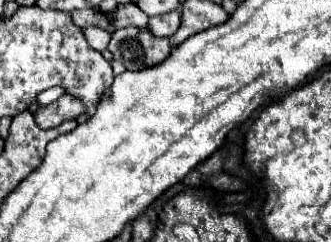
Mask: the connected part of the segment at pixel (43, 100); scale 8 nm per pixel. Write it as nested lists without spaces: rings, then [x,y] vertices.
[[[60,87],[44,89],[40,95],[36,95],[36,103],[40,106],[46,106],[57,101],[60,95],[62,95],[62,89],[60,89]]]

